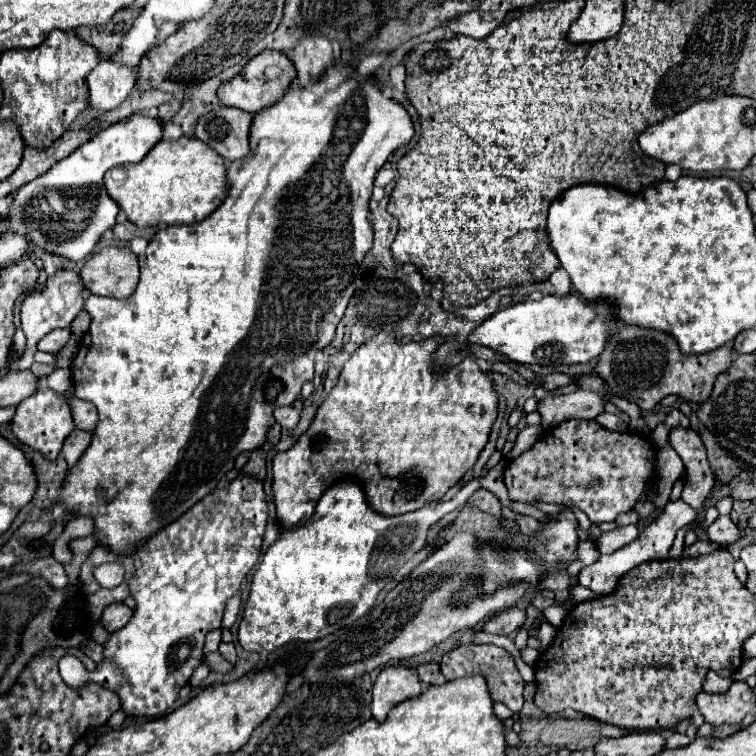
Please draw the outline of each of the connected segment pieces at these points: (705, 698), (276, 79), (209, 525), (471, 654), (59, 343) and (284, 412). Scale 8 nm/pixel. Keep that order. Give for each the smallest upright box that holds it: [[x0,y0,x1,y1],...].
[[697,682,755,724],[217,52,295,114],[91,476,267,718],[439,644,523,714],[37,328,71,354],[275,400,303,428]]

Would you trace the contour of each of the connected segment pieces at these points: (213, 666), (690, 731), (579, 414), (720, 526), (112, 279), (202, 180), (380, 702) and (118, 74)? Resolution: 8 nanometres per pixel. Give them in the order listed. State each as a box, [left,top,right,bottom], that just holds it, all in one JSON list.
[[205,652,233,672],[665,724,697,748],[537,388,605,430],[707,516,741,546],[79,248,139,298],[105,138,227,226],[371,666,423,722],[87,58,137,112]]

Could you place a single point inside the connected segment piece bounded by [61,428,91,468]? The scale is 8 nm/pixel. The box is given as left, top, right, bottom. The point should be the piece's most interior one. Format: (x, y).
(73, 449)

